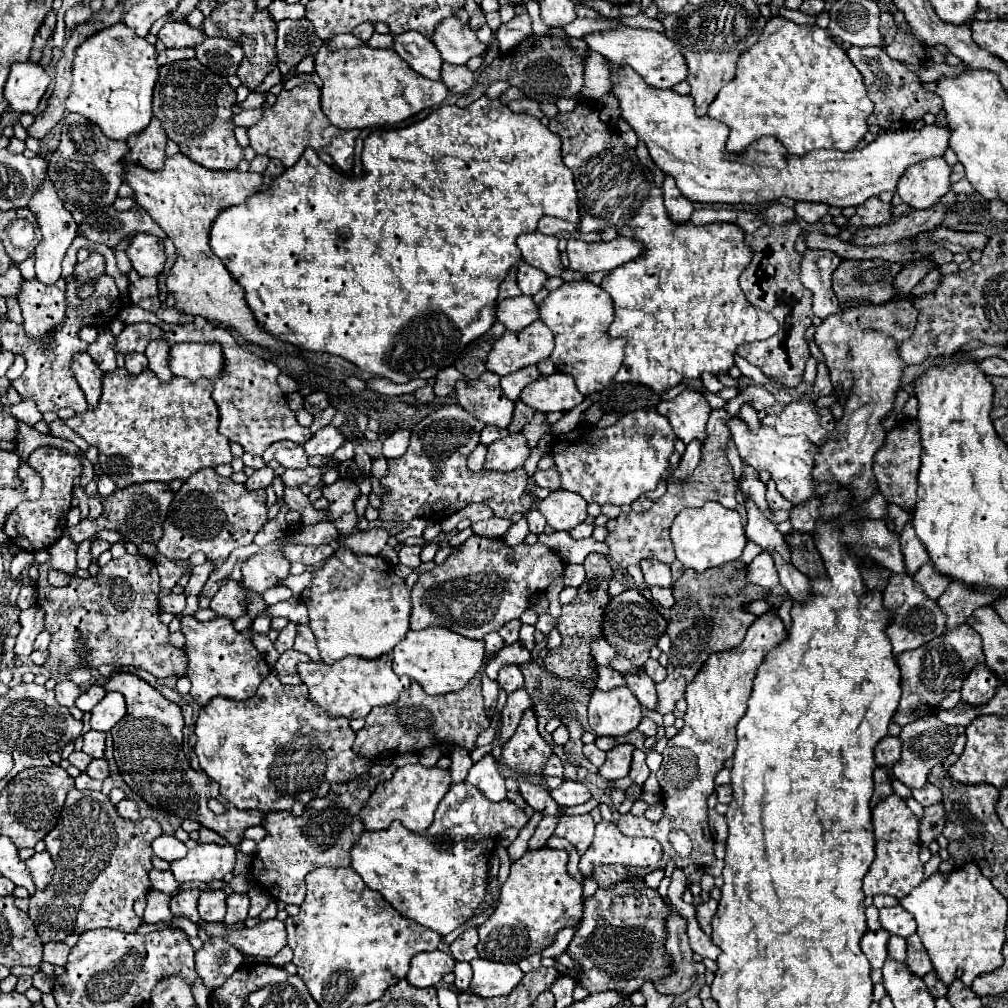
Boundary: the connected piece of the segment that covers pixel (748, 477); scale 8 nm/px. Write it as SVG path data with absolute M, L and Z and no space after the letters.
M743 466L743 474L741 474L741 480L739 480L739 488L743 492L745 498L751 498L759 510L763 510L763 514L767 514L767 518L771 518L771 510L765 502L765 490L767 486L759 480L759 472L757 470L751 470L751 466Z

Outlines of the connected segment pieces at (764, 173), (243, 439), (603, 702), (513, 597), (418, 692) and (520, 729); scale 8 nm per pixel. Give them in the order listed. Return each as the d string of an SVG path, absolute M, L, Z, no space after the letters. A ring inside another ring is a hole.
M607 62L611 72L611 94L619 102L621 118L635 130L649 148L653 162L675 178L677 188L691 202L701 204L771 204L781 196L807 202L827 202L847 208L859 206L881 192L895 192L903 172L927 158L939 158L949 148L949 126L923 126L921 130L887 130L865 148L851 152L813 150L801 158L785 154L783 144L773 136L763 136L745 154L729 154L725 142L729 128L709 116L697 116L691 96L673 90L655 90L629 66Z
M135 304L123 306L121 312L117 314L117 318L125 324L133 324L133 322L153 322L157 326L161 326L167 334L167 340L171 342L185 342L185 340L193 340L193 342L219 342L223 346L223 354L225 354L225 374L223 378L219 378L219 382L215 380L213 386L213 398L219 406L219 432L223 436L227 436L231 442L239 442L245 452L251 452L255 456L261 456L263 450L273 444L275 440L293 440L297 444L305 444L311 438L311 430L301 426L295 418L295 412L287 406L285 394L281 392L279 384L277 384L277 376L279 376L279 368L273 362L267 362L263 358L259 358L253 352L243 350L235 338L229 334L229 330L211 324L205 318L195 316L193 322L189 324L165 324L163 320L159 320L153 312L147 312Z
M627 686L611 688L607 692L595 690L591 694L591 700L589 700L589 726L591 726L591 732L597 734L597 736L625 736L627 732L637 728L641 718L643 718L641 704Z
M473 534L457 550L453 550L441 566L435 566L433 570L421 574L419 580L415 582L411 590L411 600L413 600L411 630L423 630L427 626L443 626L465 638L481 640L487 632L495 632L505 622L519 618L523 610L529 608L531 598L539 592L545 592L551 580L561 574L561 570L563 570L561 558L541 542L531 546L529 544L507 546L503 538L487 538Z
M473 678L465 688L440 696L423 694L423 688L417 682L411 682L411 688L405 690L397 702L389 706L375 707L365 718L365 728L357 732L355 752L365 758L375 758L379 754L399 754L409 752L417 754L427 746L463 746L469 752L475 748L477 736L489 728L489 718L485 716L481 682Z
M527 708L521 716L521 722L515 730L515 734L501 746L501 756L497 760L499 766L499 774L503 780L513 778L515 782L527 782L527 784L535 784L535 786L543 786L545 790L549 790L549 786L545 784L545 764L551 758L553 750L551 746L543 740L543 736L537 732L537 716L533 708Z

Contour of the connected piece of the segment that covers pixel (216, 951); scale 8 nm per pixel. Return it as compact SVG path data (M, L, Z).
M211 938L201 950L195 952L197 976L203 980L209 992L215 990L215 986L221 986L241 964L243 954L223 938Z

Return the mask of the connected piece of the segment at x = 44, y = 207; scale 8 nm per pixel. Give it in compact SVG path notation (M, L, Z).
M49 178L41 184L41 190L31 198L29 208L37 214L39 230L43 234L39 246L35 248L35 274L37 274L39 282L45 282L47 286L51 286L61 278L61 260L63 260L67 248L71 246L71 242L77 236L77 224L71 218L71 214L63 208L63 202L59 200L59 196L57 196Z

